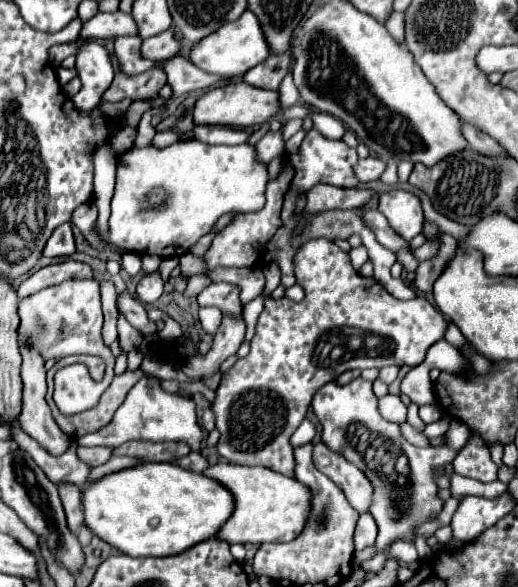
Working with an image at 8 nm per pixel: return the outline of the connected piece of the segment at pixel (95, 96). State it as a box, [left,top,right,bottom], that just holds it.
[71,41,113,110]

